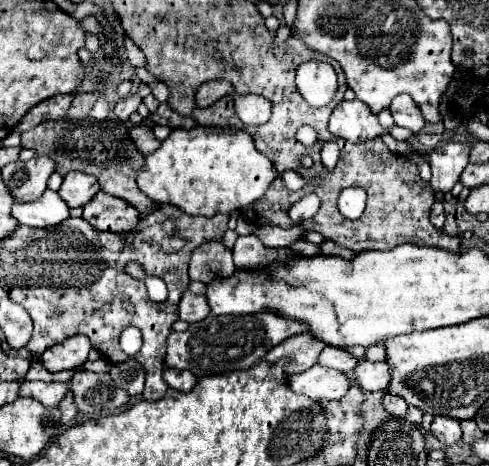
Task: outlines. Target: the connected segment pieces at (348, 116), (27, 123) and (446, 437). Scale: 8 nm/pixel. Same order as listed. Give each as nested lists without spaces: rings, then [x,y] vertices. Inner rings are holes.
[[[360,99],[340,101],[330,115],[328,129],[336,137],[342,137],[352,143],[360,143],[360,141],[368,141],[372,137],[384,135],[384,129],[378,123],[378,117]]]
[[[54,95],[54,97],[40,101],[20,119],[20,125],[16,125],[16,131],[24,133],[46,119],[62,119],[64,113],[68,111],[70,103],[72,103],[72,95]]]
[[[434,417],[432,423],[432,433],[434,437],[438,437],[440,443],[444,443],[446,447],[456,445],[462,439],[462,429],[460,423],[452,417]]]

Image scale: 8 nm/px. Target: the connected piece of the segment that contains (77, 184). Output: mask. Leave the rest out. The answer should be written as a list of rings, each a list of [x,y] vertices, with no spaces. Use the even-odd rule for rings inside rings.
[[[72,171],[72,173],[64,175],[64,183],[62,183],[58,193],[66,201],[68,207],[82,207],[98,191],[100,191],[100,185],[98,185],[96,177],[80,173],[80,171]]]

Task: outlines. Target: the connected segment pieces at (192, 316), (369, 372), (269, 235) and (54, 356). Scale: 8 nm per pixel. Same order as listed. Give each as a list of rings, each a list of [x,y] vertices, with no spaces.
[[[186,291],[184,297],[180,299],[180,319],[182,321],[194,323],[194,321],[208,317],[208,313],[210,313],[210,305],[204,295],[194,295]]]
[[[360,361],[352,371],[352,379],[366,391],[382,391],[388,385],[388,365]]]
[[[294,225],[290,229],[282,229],[282,227],[258,227],[254,233],[268,247],[288,247],[294,241],[302,241],[304,235],[306,235],[306,231],[300,225]]]
[[[68,337],[66,341],[56,343],[50,349],[46,349],[46,353],[42,355],[42,365],[50,373],[78,367],[86,361],[90,347],[92,345],[88,337]]]

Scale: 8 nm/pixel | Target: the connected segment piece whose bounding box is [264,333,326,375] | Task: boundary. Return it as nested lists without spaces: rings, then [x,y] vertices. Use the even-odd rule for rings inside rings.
[[[302,333],[302,335],[294,335],[294,337],[288,337],[286,341],[278,343],[276,347],[272,347],[268,353],[266,353],[266,361],[270,365],[278,363],[280,359],[286,361],[284,365],[284,373],[286,375],[292,375],[292,373],[300,373],[304,369],[310,369],[314,363],[316,363],[316,357],[320,355],[320,351],[324,349],[326,345],[320,341],[320,339],[314,339],[312,335],[308,333]]]

